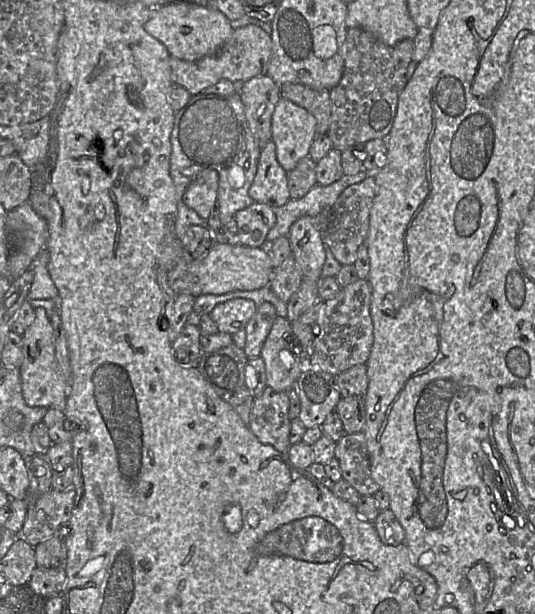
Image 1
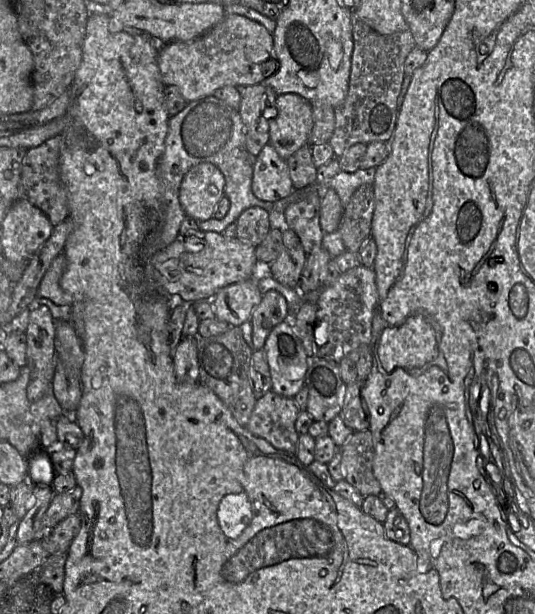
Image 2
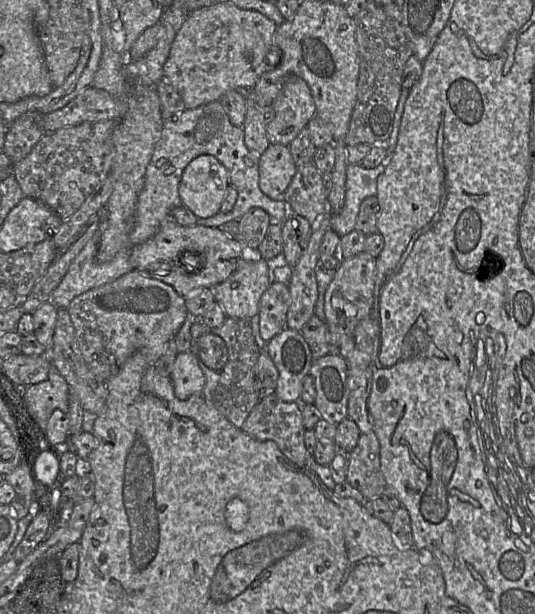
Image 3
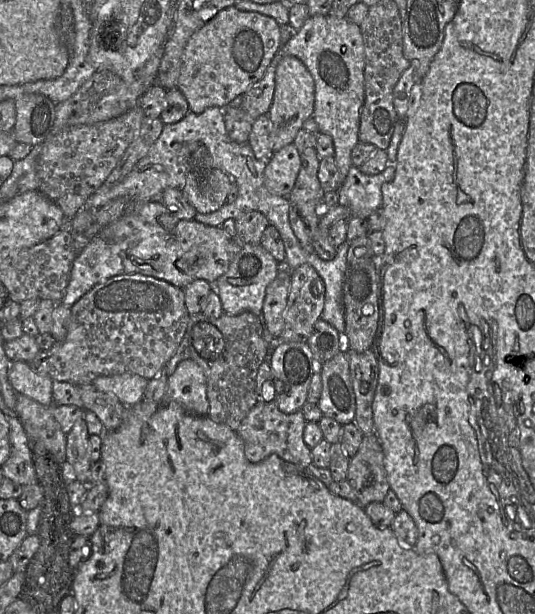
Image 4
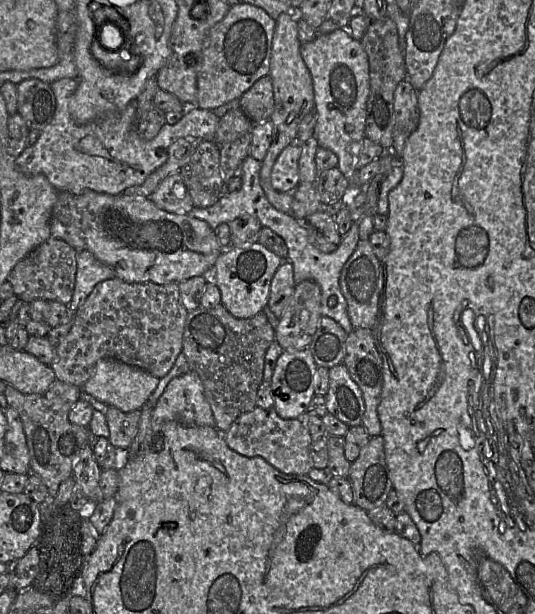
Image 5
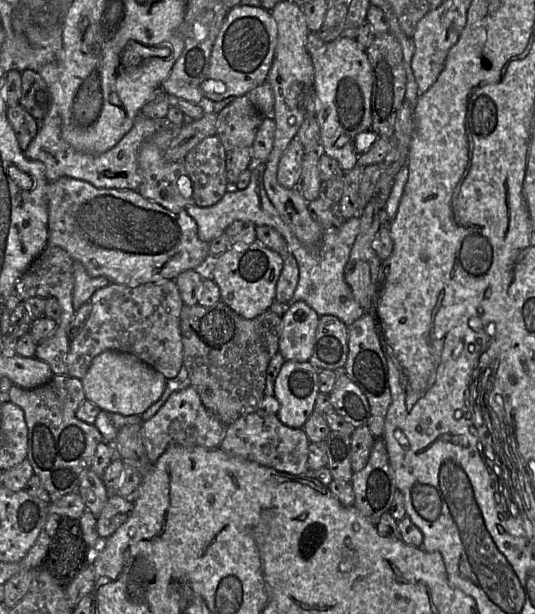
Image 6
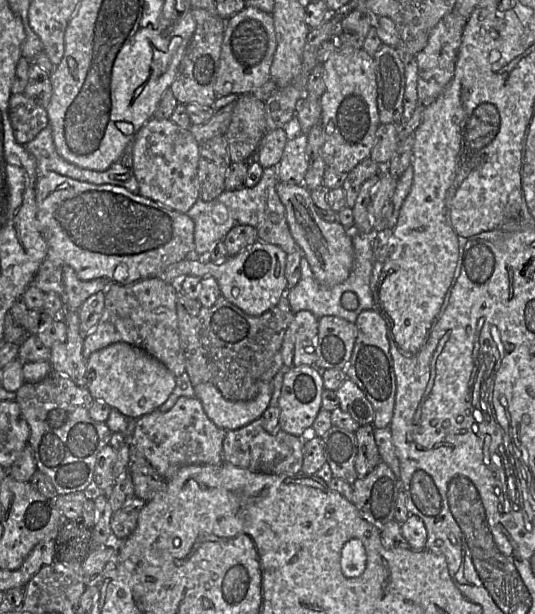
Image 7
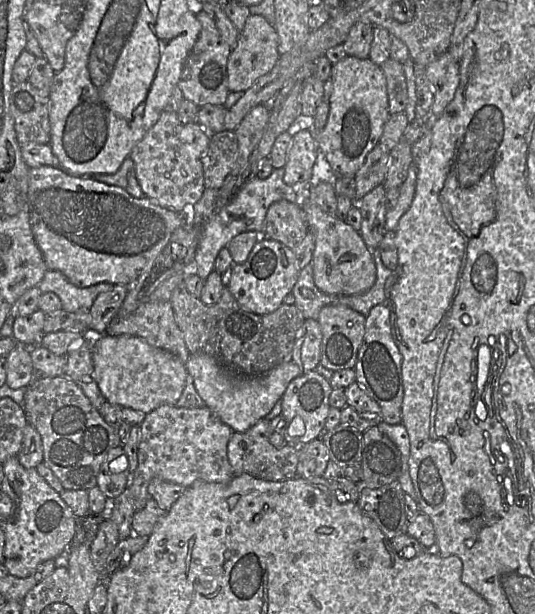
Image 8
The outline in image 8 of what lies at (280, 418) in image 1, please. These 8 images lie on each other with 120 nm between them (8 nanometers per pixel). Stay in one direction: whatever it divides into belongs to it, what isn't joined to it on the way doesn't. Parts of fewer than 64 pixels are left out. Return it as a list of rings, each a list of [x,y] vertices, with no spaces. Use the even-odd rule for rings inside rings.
[[[261,419],[245,432],[234,432],[227,445],[227,455],[234,476],[250,474],[266,481],[281,481],[297,476],[299,446],[285,444],[281,448],[273,446],[267,438],[268,420]]]

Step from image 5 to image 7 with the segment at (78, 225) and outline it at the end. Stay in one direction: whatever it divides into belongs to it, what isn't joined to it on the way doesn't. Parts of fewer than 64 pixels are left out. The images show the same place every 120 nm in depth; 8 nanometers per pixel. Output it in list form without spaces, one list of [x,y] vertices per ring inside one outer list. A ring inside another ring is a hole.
[[[49,171],[48,173],[39,174],[35,185],[35,195],[37,219],[47,244],[47,258],[61,266],[70,266],[75,271],[77,277],[83,281],[105,278],[110,280],[113,285],[128,285],[143,279],[157,277],[170,265],[191,257],[194,254],[194,222],[186,213],[169,209],[140,194],[132,193],[124,187],[111,184],[92,184]]]

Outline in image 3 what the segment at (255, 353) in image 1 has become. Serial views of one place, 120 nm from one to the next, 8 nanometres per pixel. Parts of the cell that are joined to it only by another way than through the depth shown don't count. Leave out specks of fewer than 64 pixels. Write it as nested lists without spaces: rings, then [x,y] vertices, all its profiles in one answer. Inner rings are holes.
[[[272,281],[260,299],[258,311],[260,335],[266,343],[287,328],[289,306],[289,287]]]

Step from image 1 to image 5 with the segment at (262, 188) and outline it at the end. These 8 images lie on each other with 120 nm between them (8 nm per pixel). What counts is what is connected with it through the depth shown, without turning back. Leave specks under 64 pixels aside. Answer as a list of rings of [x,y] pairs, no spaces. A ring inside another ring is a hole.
[[[294,141],[278,156],[271,172],[271,184],[276,191],[292,193],[299,185],[299,159],[302,154],[301,144]]]

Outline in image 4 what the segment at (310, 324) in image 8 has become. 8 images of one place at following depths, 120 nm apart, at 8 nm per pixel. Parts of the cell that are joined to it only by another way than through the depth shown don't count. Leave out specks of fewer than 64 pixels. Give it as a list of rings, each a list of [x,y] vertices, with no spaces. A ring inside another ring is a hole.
[[[302,264],[291,271],[291,286],[284,312],[280,342],[307,342],[324,308],[325,286],[317,271]]]

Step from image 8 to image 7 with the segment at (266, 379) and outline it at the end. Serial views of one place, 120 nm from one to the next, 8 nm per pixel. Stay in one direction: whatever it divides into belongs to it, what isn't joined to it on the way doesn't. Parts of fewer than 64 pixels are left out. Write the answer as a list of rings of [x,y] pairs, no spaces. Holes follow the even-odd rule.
[[[272,381],[260,389],[258,395],[250,401],[230,401],[223,397],[216,386],[211,383],[201,383],[194,387],[195,396],[201,401],[203,409],[213,423],[226,431],[236,430],[246,426],[262,417],[264,411],[270,406],[272,398]]]

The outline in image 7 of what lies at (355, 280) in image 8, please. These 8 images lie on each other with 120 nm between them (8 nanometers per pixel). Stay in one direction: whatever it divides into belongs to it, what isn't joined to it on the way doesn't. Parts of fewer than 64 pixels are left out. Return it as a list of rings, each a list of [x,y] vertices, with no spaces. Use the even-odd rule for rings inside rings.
[[[278,182],[276,192],[285,207],[290,233],[298,250],[309,262],[316,280],[324,286],[333,286],[345,281],[354,264],[351,230],[346,229],[338,221],[329,222],[322,219],[311,199],[310,191],[303,184]]]

